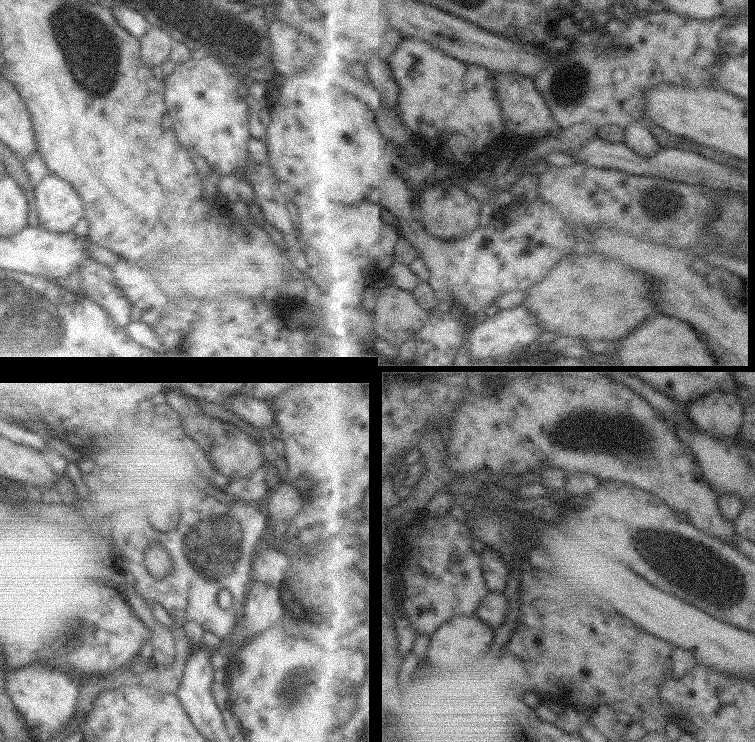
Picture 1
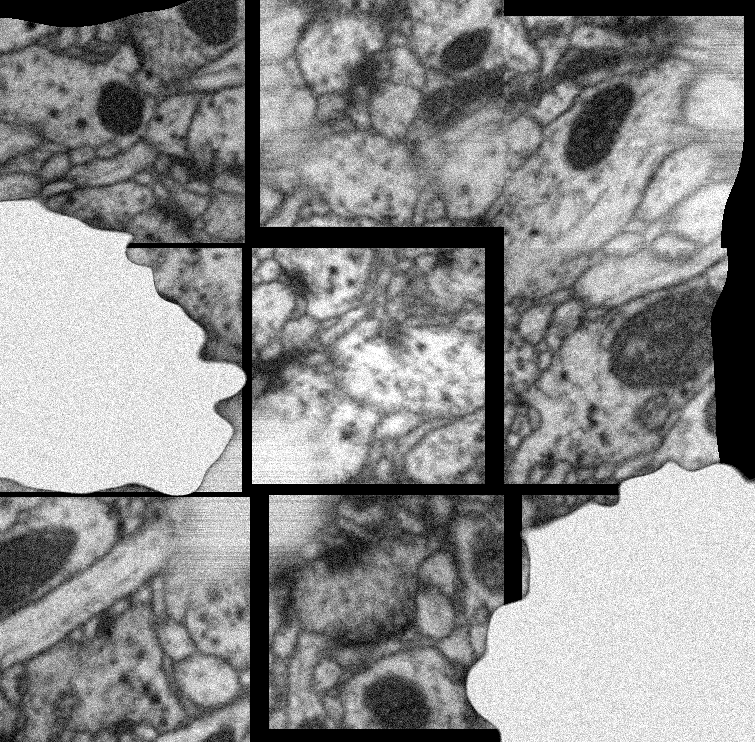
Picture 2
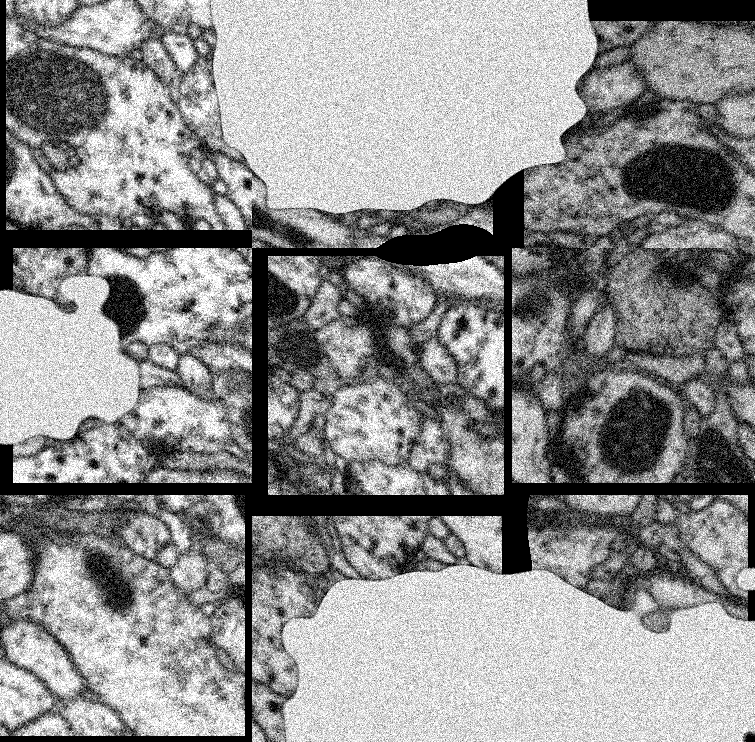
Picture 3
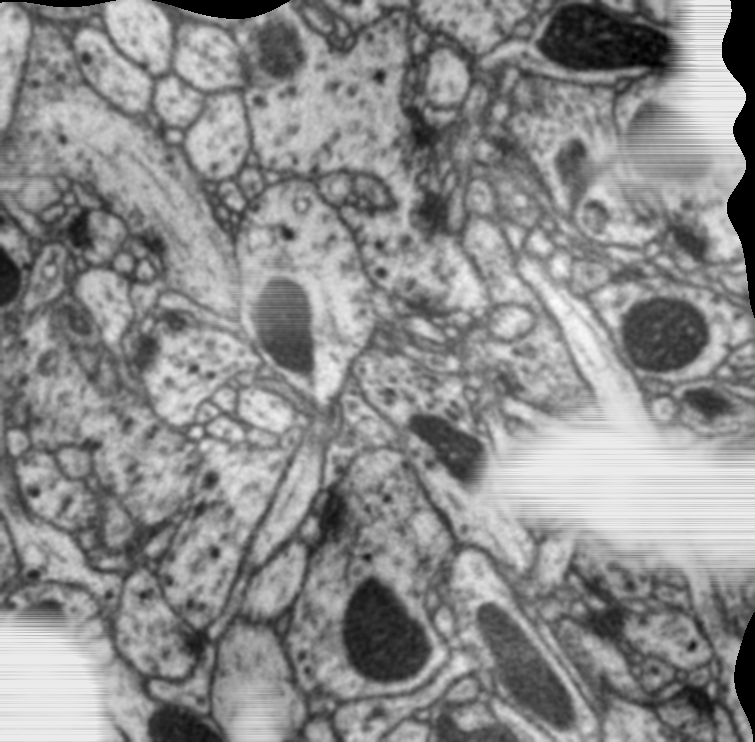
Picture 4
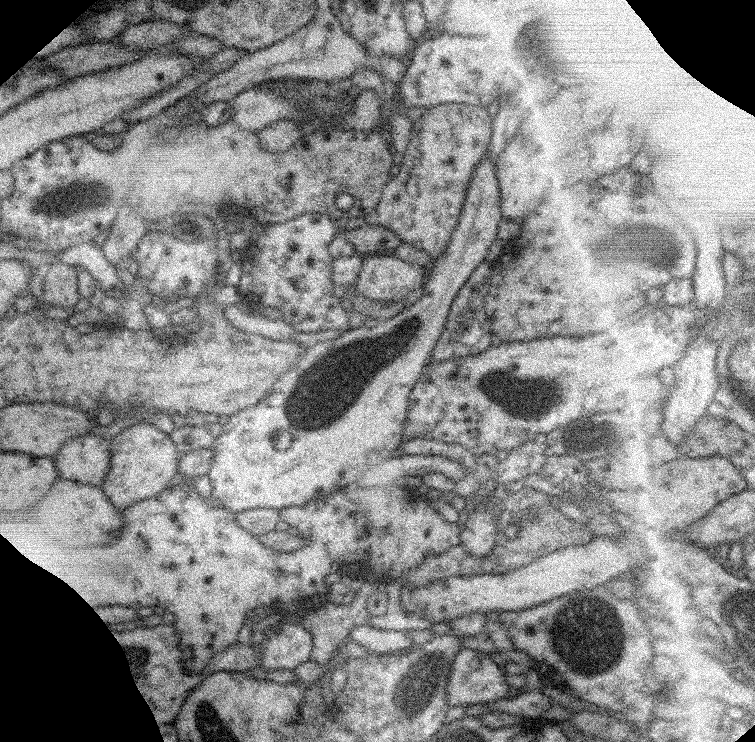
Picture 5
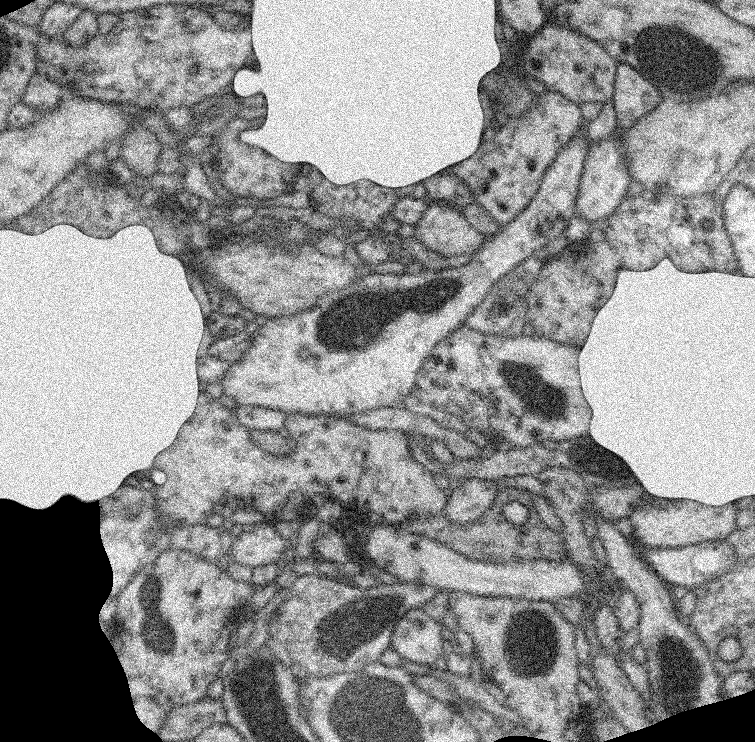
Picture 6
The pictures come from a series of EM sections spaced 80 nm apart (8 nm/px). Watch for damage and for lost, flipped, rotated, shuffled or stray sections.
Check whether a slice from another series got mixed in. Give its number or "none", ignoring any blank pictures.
none

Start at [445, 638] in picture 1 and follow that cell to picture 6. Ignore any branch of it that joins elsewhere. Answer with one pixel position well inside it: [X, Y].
[677, 517]

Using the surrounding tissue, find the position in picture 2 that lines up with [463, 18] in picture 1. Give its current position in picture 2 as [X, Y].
[215, 51]

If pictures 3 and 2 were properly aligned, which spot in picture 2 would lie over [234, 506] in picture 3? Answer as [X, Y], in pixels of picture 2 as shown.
[501, 42]

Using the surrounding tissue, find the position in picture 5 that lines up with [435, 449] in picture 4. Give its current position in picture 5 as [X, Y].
[523, 379]

